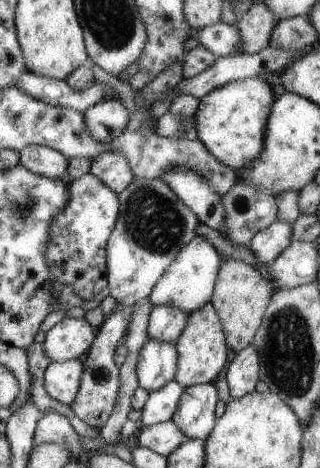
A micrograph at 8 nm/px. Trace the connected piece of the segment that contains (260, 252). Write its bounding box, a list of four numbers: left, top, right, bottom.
[247,219,294,265]

